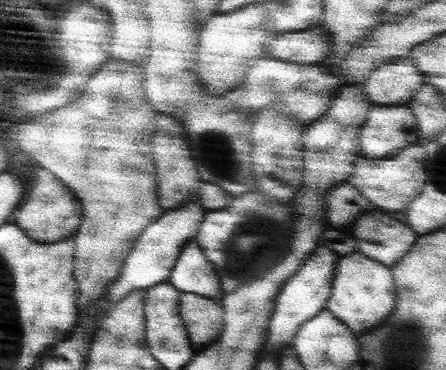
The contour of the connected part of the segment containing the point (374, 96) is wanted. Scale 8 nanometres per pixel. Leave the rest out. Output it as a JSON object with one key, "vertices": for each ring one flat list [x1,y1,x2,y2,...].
{"vertices":[[411,58,380,65,363,82,364,90,376,104,404,104,424,84,422,74,416,70]]}

